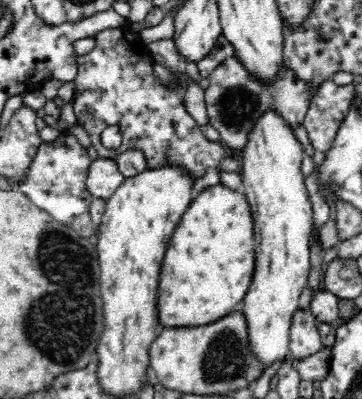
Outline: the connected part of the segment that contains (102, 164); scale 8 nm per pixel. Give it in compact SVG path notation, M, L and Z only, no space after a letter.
M99 157L90 165L86 187L93 199L107 201L116 193L125 179L114 160Z

